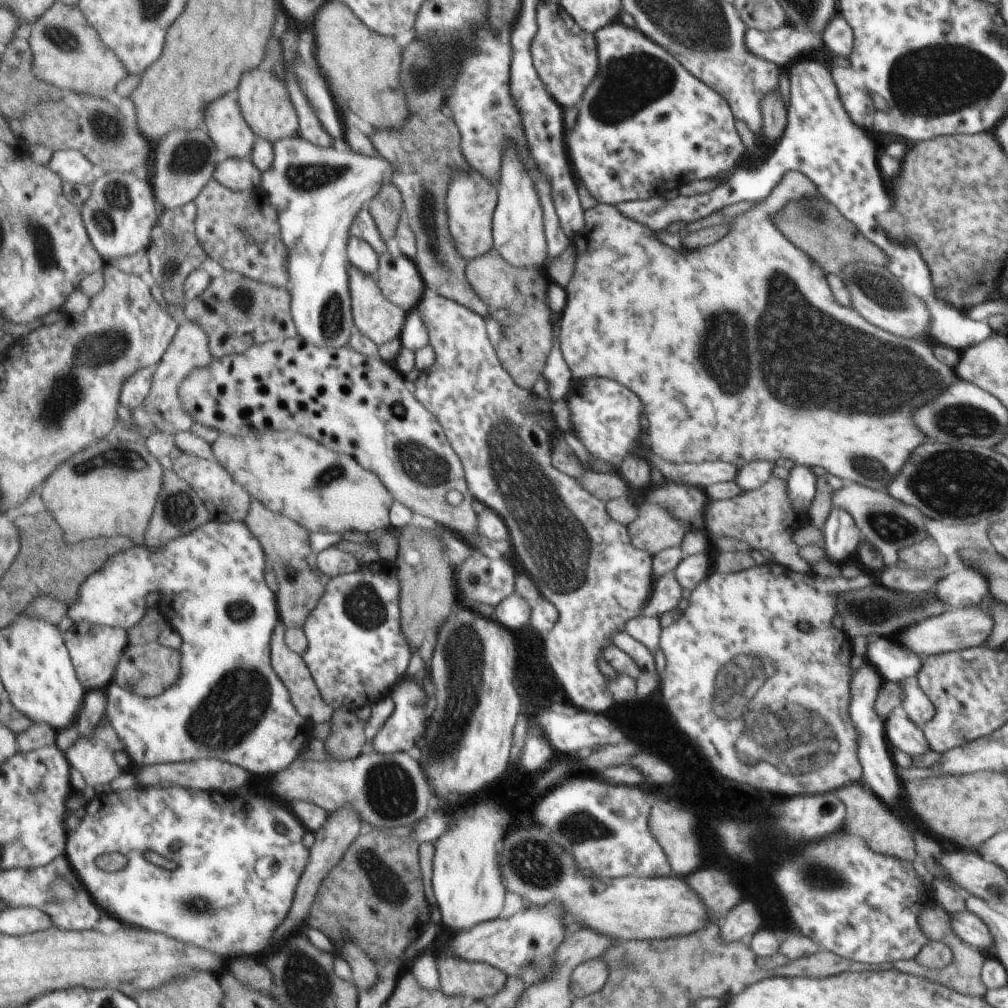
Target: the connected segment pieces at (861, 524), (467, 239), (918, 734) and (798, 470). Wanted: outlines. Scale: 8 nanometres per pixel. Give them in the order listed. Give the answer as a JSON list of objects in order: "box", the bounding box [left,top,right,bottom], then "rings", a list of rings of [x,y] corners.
[{"box":[832,482,930,566],"rings":[[[847,482],[842,489],[834,492],[832,507],[847,510],[852,515],[864,541],[872,544],[882,554],[888,566],[897,564],[902,550],[922,543],[930,536],[927,531],[928,517],[918,507],[906,504],[886,491]]]},{"box":[446,163,499,261],"rings":[[[468,163],[466,170],[456,170],[450,172],[448,180],[448,191],[446,192],[446,218],[450,236],[454,238],[456,252],[468,261],[474,261],[476,258],[483,257],[494,250],[494,214],[498,208],[499,188],[496,182],[484,178],[476,168]]]},{"box":[885,710,933,757],"rings":[[[901,710],[891,713],[885,724],[885,738],[892,744],[892,748],[897,748],[910,757],[920,757],[933,753],[922,733],[922,730],[916,726],[907,714]]]},{"box":[787,465,816,514],"rings":[[[796,465],[790,470],[787,489],[792,509],[802,510],[806,514],[816,494],[816,478],[808,465]]]}]

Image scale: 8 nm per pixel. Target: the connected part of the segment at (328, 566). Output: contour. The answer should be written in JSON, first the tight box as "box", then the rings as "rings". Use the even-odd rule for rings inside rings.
{"box":[315,545,361,581],"rings":[[[333,545],[323,550],[315,561],[315,566],[326,581],[338,577],[339,575],[356,572],[361,566],[356,556],[350,552],[344,552],[342,546]]]}

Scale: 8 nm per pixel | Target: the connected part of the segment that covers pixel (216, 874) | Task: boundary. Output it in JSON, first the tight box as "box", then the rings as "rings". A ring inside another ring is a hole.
{"box":[67,784,312,960],"rings":[[[138,784],[134,790],[90,797],[82,823],[78,830],[69,834],[67,857],[95,902],[104,908],[108,906],[110,912],[128,924],[196,942],[206,950],[233,960],[256,954],[263,958],[269,951],[272,938],[290,916],[298,886],[310,864],[312,854],[304,844],[306,828],[302,822],[274,800],[244,796],[230,798],[220,792],[194,794],[178,786],[166,790],[140,786]],[[148,852],[162,854],[170,862],[176,862],[176,868],[164,868],[150,862],[146,858]],[[266,860],[272,862],[272,868],[266,866]]]}

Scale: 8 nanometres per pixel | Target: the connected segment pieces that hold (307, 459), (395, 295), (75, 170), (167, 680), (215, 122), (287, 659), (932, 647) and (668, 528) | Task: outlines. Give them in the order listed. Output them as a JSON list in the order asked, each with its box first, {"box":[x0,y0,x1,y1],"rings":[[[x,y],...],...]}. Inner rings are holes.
[{"box":[213,430,392,536],"rings":[[[271,430],[270,433],[244,438],[223,434],[213,444],[213,448],[219,462],[253,499],[264,502],[276,513],[296,520],[311,532],[360,530],[371,536],[374,530],[378,532],[380,528],[389,528],[388,508],[392,504],[392,495],[386,484],[374,472],[364,468],[356,458],[344,453],[338,454],[312,436],[300,434],[296,430]]]},{"box":[376,252,422,311],"rings":[[[386,252],[384,256],[379,256],[376,279],[386,298],[403,310],[412,311],[422,298],[422,278],[412,260],[403,254]]]},{"box":[50,148,97,185],"rings":[[[79,148],[55,151],[50,165],[60,174],[64,183],[93,185],[97,180],[94,174],[95,163]]]},{"box":[114,640,182,698],"rings":[[[157,640],[144,645],[130,644],[116,668],[114,683],[143,698],[153,698],[162,695],[168,688],[176,686],[180,676],[182,676],[181,650],[162,645]]]},{"box":[205,95,260,159],"rings":[[[237,95],[212,102],[205,128],[228,158],[250,159],[259,144],[260,137],[244,117]]]},{"box":[272,621,336,726],"rings":[[[281,621],[279,628],[276,630],[275,640],[272,642],[273,664],[277,674],[284,680],[288,686],[288,690],[292,694],[292,702],[295,703],[296,708],[300,714],[304,716],[311,723],[312,726],[322,724],[322,722],[330,722],[333,720],[336,708],[332,704],[328,704],[322,696],[322,690],[308,666],[304,656],[294,652],[288,644],[286,644],[286,624]]]},{"box":[893,607,994,659],"rings":[[[979,607],[950,609],[939,614],[936,618],[932,617],[922,621],[921,624],[915,624],[910,628],[904,629],[896,634],[893,638],[901,645],[908,647],[912,652],[919,654],[922,659],[928,655],[937,655],[938,653],[947,653],[950,651],[959,651],[971,649],[984,645],[988,640],[988,636],[992,634],[994,619],[990,615],[990,611]]]},{"box":[628,503,686,554],"rings":[[[652,503],[639,504],[638,510],[637,518],[628,526],[631,538],[640,550],[656,554],[681,544],[686,527],[679,519],[674,519],[663,507]]]}]

